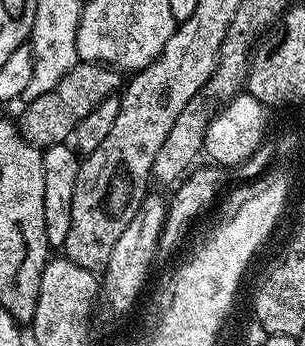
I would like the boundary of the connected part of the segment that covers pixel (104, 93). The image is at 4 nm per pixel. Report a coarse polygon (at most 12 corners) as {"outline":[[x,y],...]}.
{"outline":[[77,63],[17,120],[40,150],[120,91],[116,69]]}

